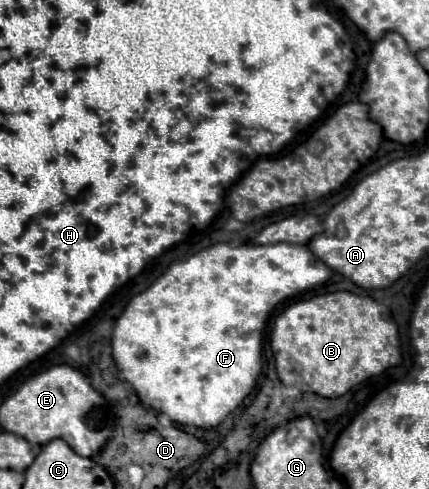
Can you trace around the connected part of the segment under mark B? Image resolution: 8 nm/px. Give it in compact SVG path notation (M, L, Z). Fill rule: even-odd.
M348 291L318 295L284 309L274 321L270 345L284 385L328 399L342 397L354 385L402 361L398 327L390 309L372 297L358 297Z

